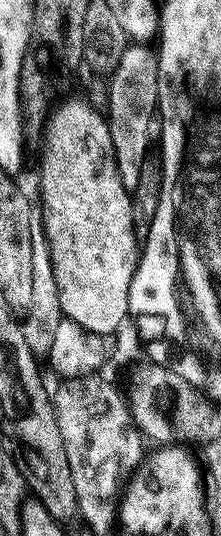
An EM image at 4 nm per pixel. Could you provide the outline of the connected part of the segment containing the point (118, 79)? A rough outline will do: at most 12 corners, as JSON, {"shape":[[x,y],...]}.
{"shape":[[128,44],[105,113],[115,170],[135,191],[157,121],[156,50]]}

